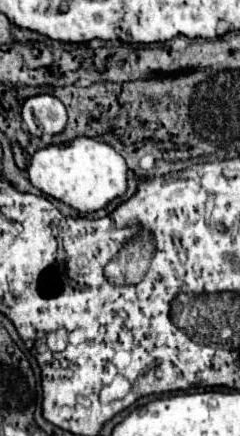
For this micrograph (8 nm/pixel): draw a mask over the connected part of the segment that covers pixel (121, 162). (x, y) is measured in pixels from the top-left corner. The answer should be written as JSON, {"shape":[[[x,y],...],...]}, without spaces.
{"shape":[[[75,137],[65,145],[47,145],[35,151],[27,163],[27,177],[33,187],[81,213],[97,211],[115,197],[123,195],[127,189],[125,173],[125,159],[107,143],[91,137]]]}

